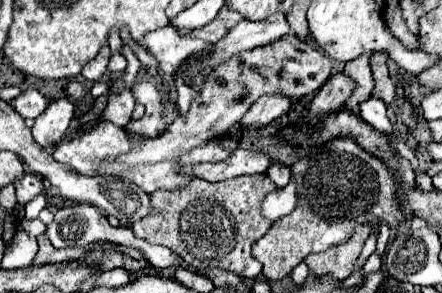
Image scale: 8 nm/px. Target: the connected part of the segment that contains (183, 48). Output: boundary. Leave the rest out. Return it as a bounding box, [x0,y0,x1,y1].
[139,25,213,67]

